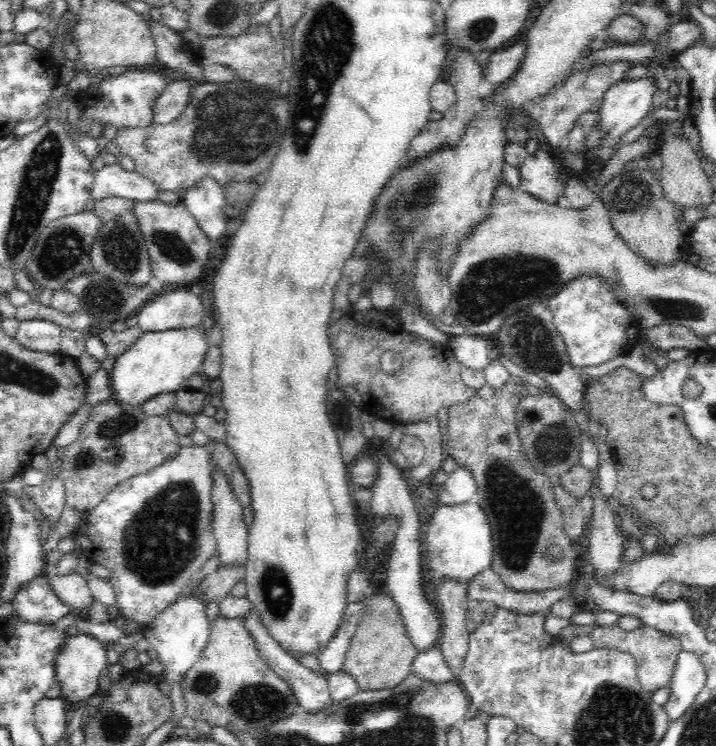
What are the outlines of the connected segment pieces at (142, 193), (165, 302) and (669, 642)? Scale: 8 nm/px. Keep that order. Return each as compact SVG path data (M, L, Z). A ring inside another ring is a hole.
M113 163L94 173L90 198L96 202L108 196L118 196L135 202L148 202L156 200L159 192L160 189L148 178Z
M178 287L166 288L154 300L136 313L138 328L142 332L196 328L205 317L201 296Z
M642 622L638 628L632 631L625 631L617 624L596 626L588 634L576 635L569 646L569 649L575 653L590 652L595 648L614 648L620 652L631 654L636 660L637 679L643 690L650 693L670 684L676 664L678 664L679 654L682 651L681 642L675 636L646 626Z

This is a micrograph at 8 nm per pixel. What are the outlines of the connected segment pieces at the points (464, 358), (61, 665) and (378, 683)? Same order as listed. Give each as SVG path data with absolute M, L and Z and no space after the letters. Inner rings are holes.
M462 335L450 336L446 348L450 348L461 367L484 370L491 361L488 358L489 346L482 336Z
M86 633L69 635L62 642L61 650L56 657L56 680L60 684L61 695L66 702L78 704L88 700L92 695L100 693L98 687L98 678L102 670L109 665L106 659L106 649L108 643L100 642L92 635Z
M373 595L368 600L358 628L351 638L345 654L342 671L348 673L358 685L360 691L379 690L398 686L408 675L418 651L406 634L400 609L394 599L388 595Z

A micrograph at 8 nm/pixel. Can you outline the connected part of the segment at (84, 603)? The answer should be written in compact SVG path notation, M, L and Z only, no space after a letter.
M78 573L47 577L56 596L73 613L86 610L92 604L93 596L85 577Z

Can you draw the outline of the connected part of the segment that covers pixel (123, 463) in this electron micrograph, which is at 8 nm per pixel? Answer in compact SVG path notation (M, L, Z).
M112 400L97 404L90 412L90 418L82 426L78 439L66 447L64 458L56 466L56 474L65 488L65 508L73 508L82 514L91 512L111 490L124 480L137 474L150 472L153 468L166 464L166 461L176 456L182 448L179 438L180 436L172 429L166 415L148 416L136 406L118 404Z

